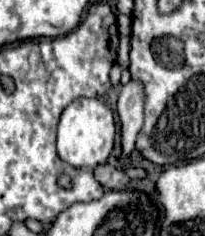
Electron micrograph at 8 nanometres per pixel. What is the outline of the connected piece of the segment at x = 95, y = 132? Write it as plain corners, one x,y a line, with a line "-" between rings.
79,97
61,115
59,131
57,131
57,151
59,157
69,165
93,169
95,165
107,161
109,153
115,147
115,137
117,137
117,127
115,127
115,117
111,107
97,97
91,99

